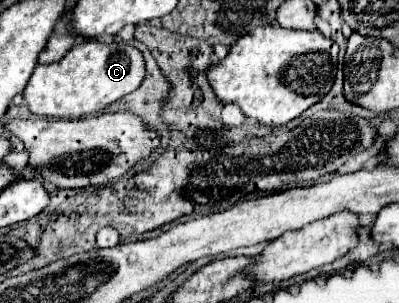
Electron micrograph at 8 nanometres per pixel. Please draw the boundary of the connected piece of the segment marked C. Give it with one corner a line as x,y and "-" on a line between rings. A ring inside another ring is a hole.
87,40
73,46
59,62
35,66
23,98
35,116
55,118
83,118
87,114
105,110
115,100
133,92
145,76
145,62
137,48
125,42
103,44
99,40

